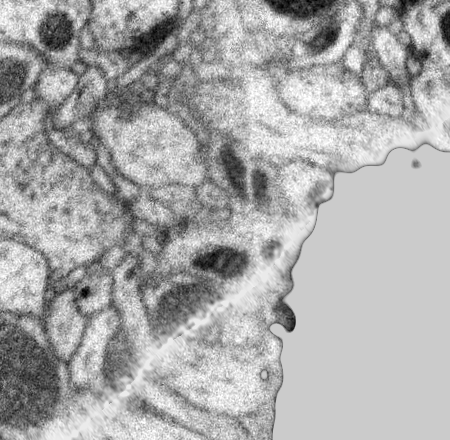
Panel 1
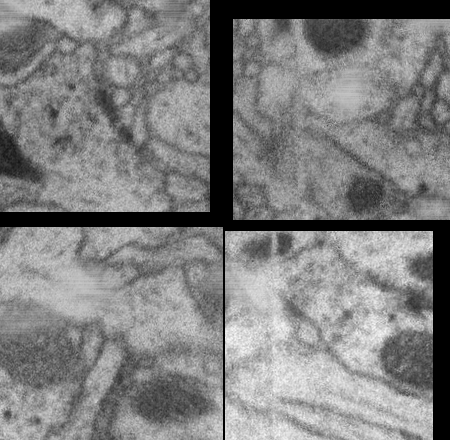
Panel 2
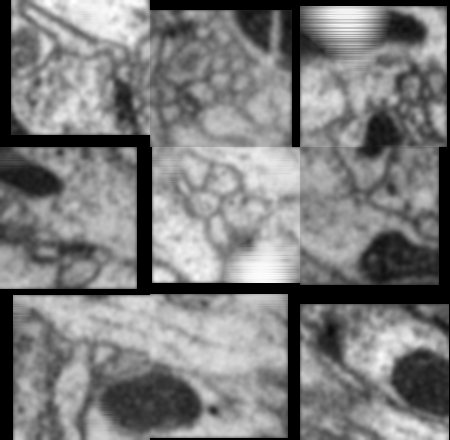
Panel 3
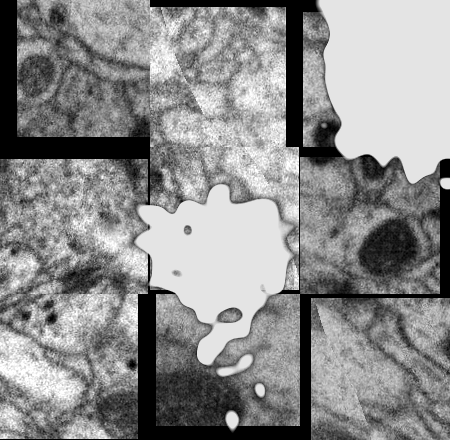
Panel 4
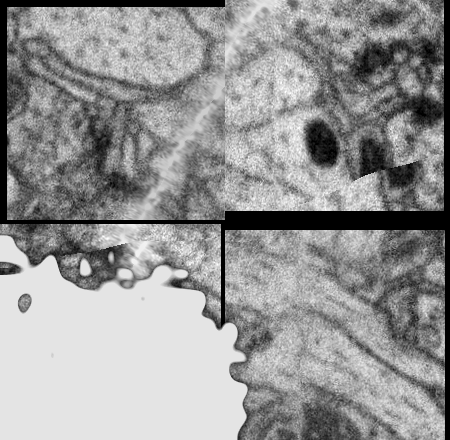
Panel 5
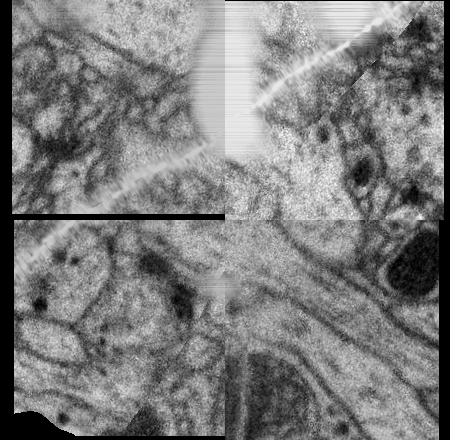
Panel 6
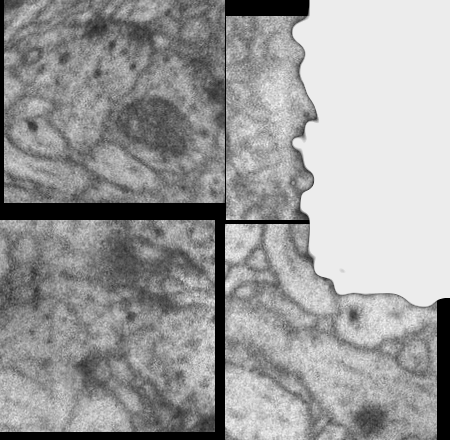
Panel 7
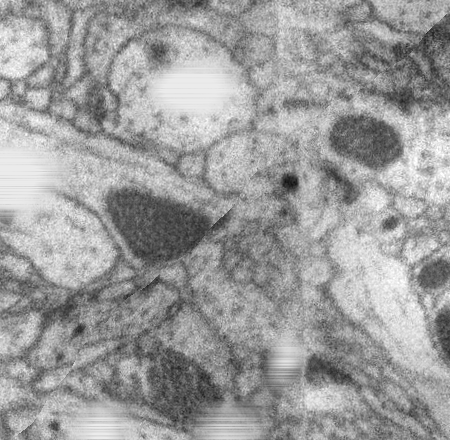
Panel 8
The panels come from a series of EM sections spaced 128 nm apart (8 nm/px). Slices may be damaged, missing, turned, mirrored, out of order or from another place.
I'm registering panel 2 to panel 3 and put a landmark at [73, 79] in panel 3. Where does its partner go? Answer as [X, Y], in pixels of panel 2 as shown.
[57, 83]

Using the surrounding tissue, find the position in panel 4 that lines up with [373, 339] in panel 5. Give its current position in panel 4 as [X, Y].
[368, 328]

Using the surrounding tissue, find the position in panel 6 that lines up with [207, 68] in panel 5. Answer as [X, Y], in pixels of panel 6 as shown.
[194, 29]

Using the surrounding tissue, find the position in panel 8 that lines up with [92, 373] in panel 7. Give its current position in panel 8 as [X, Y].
[337, 175]

